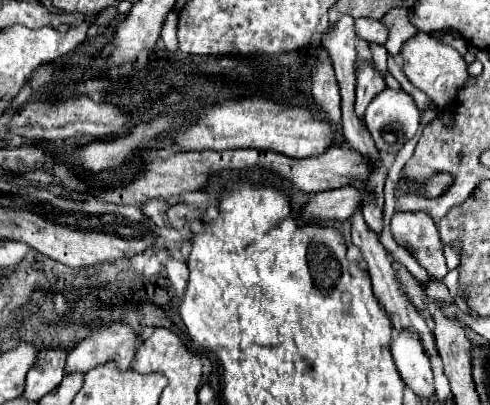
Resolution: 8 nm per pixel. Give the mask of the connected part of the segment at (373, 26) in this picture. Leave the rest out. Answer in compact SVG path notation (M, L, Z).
M358 19L356 21L356 33L358 33L358 37L362 37L366 41L376 41L382 45L388 39L388 27L380 21L374 21L374 19Z

